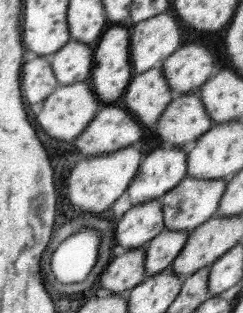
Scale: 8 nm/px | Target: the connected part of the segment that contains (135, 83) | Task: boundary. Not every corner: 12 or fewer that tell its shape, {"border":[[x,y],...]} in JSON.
{"border":[[159,65],[133,74],[121,98],[139,125],[171,103]]}

